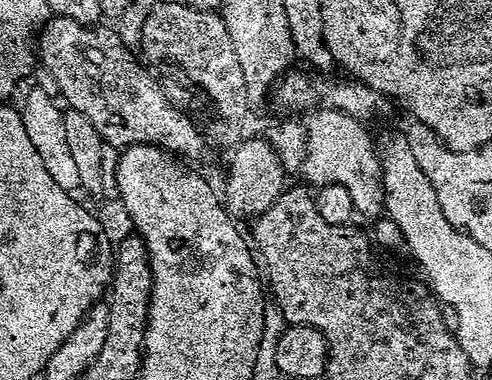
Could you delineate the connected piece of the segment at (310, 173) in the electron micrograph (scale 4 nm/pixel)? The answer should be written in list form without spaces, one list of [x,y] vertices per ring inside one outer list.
[[[320,108],[312,112],[308,120],[306,119],[306,156],[302,175],[304,174],[305,183],[316,188],[344,185],[346,191],[358,196],[359,213],[364,213],[372,220],[384,210],[382,162],[377,150],[375,152],[372,148],[372,142],[362,125],[364,124],[361,121],[337,110]]]

